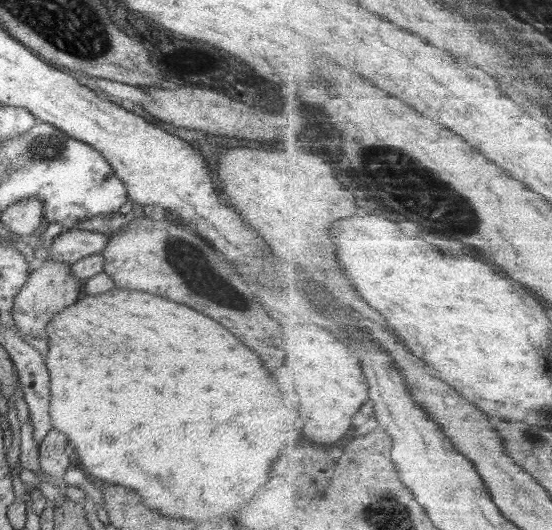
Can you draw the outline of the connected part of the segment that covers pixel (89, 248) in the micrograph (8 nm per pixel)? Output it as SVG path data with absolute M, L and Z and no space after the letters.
M64 229L48 246L49 258L56 262L72 264L81 258L99 253L107 241L107 235L84 229Z

